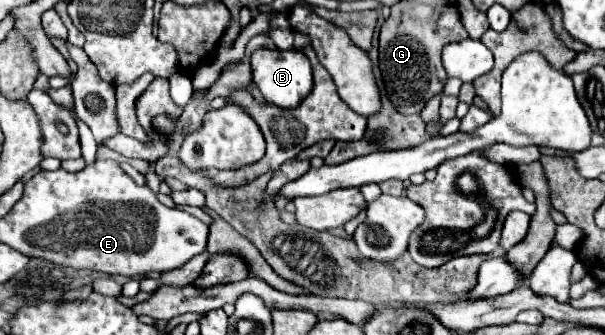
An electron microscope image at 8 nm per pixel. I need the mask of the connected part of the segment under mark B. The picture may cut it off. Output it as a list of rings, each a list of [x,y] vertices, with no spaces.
[[[256,50],[252,54],[252,74],[254,74],[254,84],[258,86],[264,100],[268,104],[284,108],[284,110],[292,110],[294,106],[298,106],[298,102],[302,102],[302,98],[306,98],[310,94],[310,90],[314,88],[310,62],[298,50],[286,50],[286,52]]]

